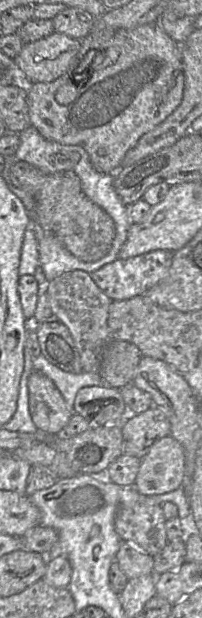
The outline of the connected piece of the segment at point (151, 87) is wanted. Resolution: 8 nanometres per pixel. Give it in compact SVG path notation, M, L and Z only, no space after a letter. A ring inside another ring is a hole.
M156 22L134 29L118 30L114 33L114 35L104 35L101 32L90 32L81 40L81 49L67 73L52 82L29 84L27 87L27 103L31 126L37 129L44 138L64 145L78 145L83 147L88 153L92 165L97 170L104 173L115 174L122 167L122 160L125 154L138 142L138 140L144 134L151 131L164 121L180 105L183 97L183 91L184 71L181 59L181 44L175 42L168 34L165 33L159 23ZM93 52L95 52L95 59L90 60L87 63L81 62L81 57L84 54L93 54ZM70 85L77 86L81 88L81 90L79 90L75 99L71 103L67 105L59 104L55 98L57 91L62 87Z

